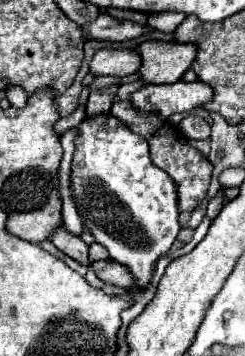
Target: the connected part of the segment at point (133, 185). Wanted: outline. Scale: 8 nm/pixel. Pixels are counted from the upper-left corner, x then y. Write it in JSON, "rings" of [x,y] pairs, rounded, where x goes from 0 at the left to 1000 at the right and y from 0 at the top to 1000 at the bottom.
{"rings":[[[408,320],[408,326],[384,326],[384,331],[351,331],[343,343],[318,348],[318,365],[327,365],[327,382],[310,393],[310,427],[302,427],[302,449],[294,449],[294,528],[302,528],[302,556],[310,556],[310,579],[318,579],[318,601],[343,612],[343,638],[367,649],[384,663],[388,677],[416,685],[449,713],[449,728],[473,736],[490,736],[510,747],[522,747],[555,781],[555,809],[588,809],[604,792],[612,792],[612,764],[620,764],[620,747],[637,742],[637,730],[653,719],[669,719],[694,691],[710,685],[727,652],[735,652],[735,629],[727,629],[727,567],[718,567],[718,522],[710,511],[694,506],[694,494],[653,478],[645,466],[620,461],[612,449],[612,421],[604,421],[604,399],[531,371],[482,331],[465,331],[457,320]]]}

